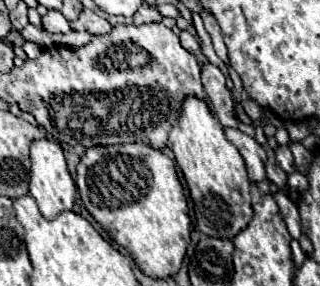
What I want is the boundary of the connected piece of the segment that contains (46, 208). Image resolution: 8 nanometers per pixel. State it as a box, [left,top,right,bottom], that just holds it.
[29,140,77,220]

